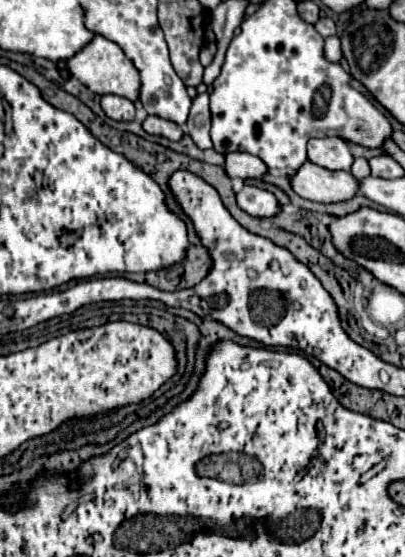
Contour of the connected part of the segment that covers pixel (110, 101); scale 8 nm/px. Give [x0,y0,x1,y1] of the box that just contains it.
[101,95,135,121]

